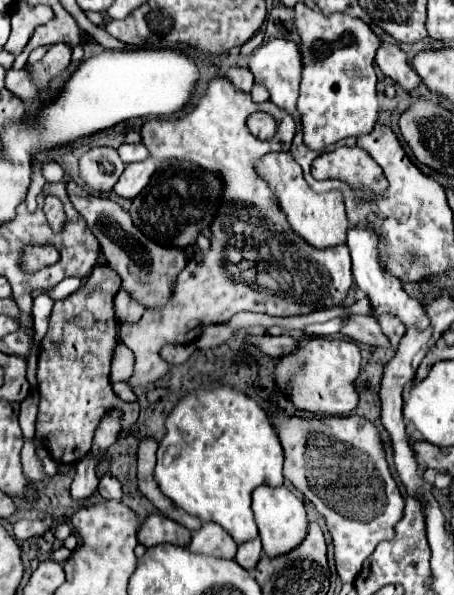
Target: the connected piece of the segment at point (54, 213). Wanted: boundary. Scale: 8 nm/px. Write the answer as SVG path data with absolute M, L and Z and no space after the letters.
M47 196L45 202L43 202L43 212L45 216L49 218L49 224L55 228L55 230L61 230L63 228L63 222L65 222L65 212L59 204L59 200L55 196Z

